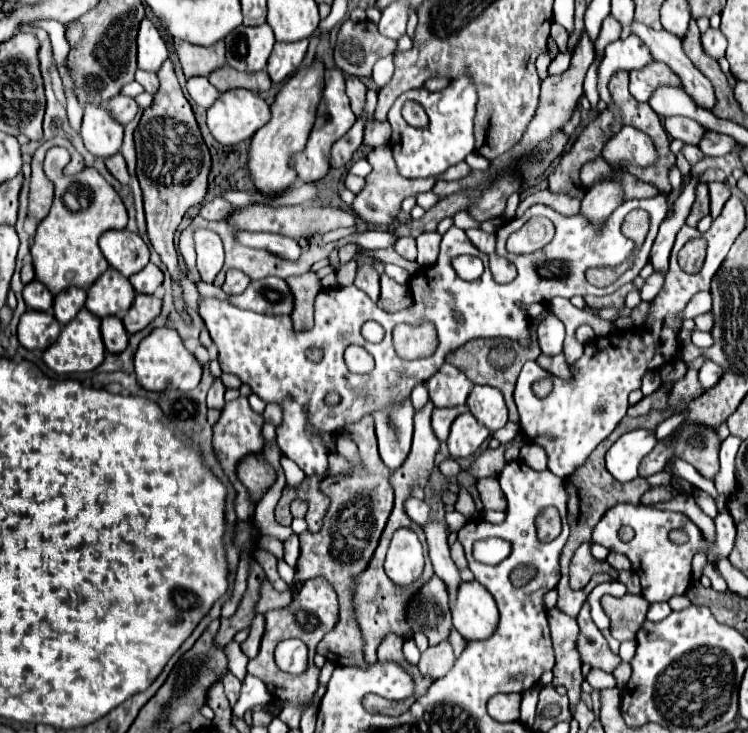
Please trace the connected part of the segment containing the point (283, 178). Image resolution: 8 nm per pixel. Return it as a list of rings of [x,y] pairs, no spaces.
[[[316,57],[310,67],[298,69],[286,81],[286,85],[278,91],[278,95],[270,107],[272,119],[254,133],[252,145],[250,145],[248,167],[250,167],[250,175],[254,179],[254,185],[260,193],[276,195],[296,181],[296,173],[294,173],[294,169],[290,169],[288,161],[296,151],[302,151],[302,147],[306,145],[306,139],[314,125],[316,107],[322,99],[322,89],[324,89],[324,63],[322,63],[322,59]]]

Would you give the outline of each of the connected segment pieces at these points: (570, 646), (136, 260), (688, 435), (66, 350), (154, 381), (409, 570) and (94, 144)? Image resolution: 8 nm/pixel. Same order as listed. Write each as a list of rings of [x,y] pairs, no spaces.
[[[552,607],[548,611],[550,631],[552,631],[552,643],[556,653],[556,665],[554,665],[554,681],[549,686],[562,685],[568,689],[570,699],[570,713],[574,717],[574,707],[580,703],[580,687],[582,687],[582,673],[580,673],[580,655],[576,649],[578,639],[578,623],[574,617],[562,613],[558,607]]]
[[[112,229],[100,237],[98,245],[110,267],[126,277],[138,273],[148,265],[150,251],[138,233],[132,233],[128,229]]]
[[[680,427],[668,435],[667,440],[660,439],[654,451],[642,461],[640,475],[650,477],[664,471],[665,465],[672,459],[684,459],[692,463],[704,477],[714,479],[718,473],[718,451],[720,437],[710,427]]]
[[[82,309],[70,323],[66,323],[62,327],[62,333],[56,339],[56,343],[52,343],[42,355],[46,367],[58,375],[92,371],[104,361],[104,357],[106,357],[106,349],[104,349],[102,337],[100,337],[100,319],[96,315],[90,315],[90,311],[86,311],[86,309]]]
[[[158,327],[148,337],[144,337],[134,355],[134,373],[136,381],[146,391],[164,391],[164,389],[180,389],[190,391],[200,383],[202,367],[196,357],[184,347],[180,335],[170,327]]]
[[[398,529],[388,549],[386,575],[394,583],[412,583],[422,574],[424,564],[424,549],[418,537],[408,529]]]
[[[88,103],[84,109],[80,135],[84,139],[86,149],[94,157],[106,159],[120,151],[124,125],[118,123],[102,105]]]

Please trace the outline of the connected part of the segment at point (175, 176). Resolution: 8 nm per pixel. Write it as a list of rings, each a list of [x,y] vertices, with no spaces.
[[[170,59],[158,71],[160,89],[154,97],[154,103],[144,109],[140,125],[134,133],[136,153],[138,153],[138,181],[144,193],[144,211],[148,223],[148,237],[156,253],[160,255],[162,263],[168,267],[174,281],[178,281],[184,289],[186,307],[190,311],[198,311],[200,295],[196,285],[180,273],[176,263],[176,249],[174,249],[174,233],[184,217],[184,213],[192,207],[202,203],[208,191],[208,173],[210,173],[210,151],[202,141],[198,123],[194,119],[192,107],[184,97],[180,83],[174,75],[174,67]]]

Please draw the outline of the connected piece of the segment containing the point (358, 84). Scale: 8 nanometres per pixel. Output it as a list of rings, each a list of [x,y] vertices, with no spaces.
[[[348,77],[346,79],[346,95],[350,97],[352,111],[356,115],[360,115],[362,107],[364,107],[364,101],[366,101],[366,85],[356,77]]]

